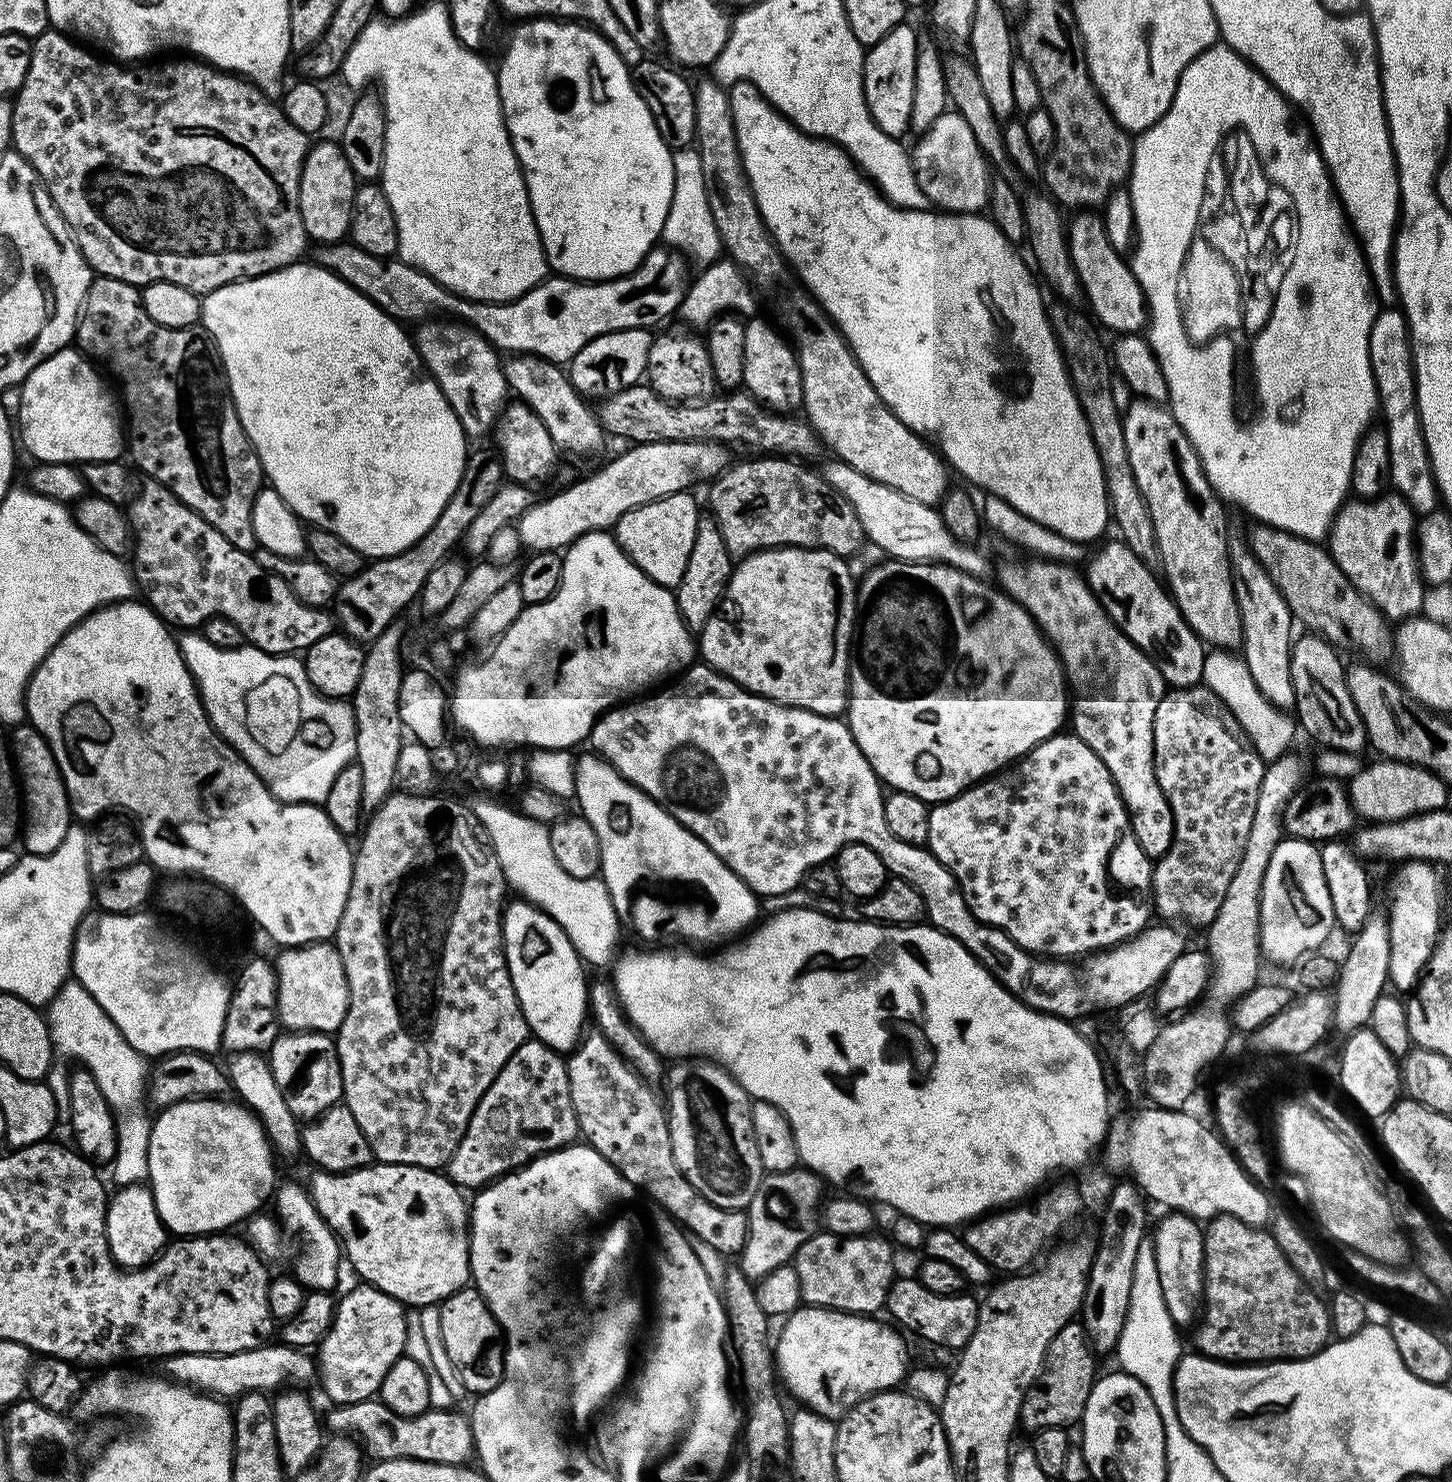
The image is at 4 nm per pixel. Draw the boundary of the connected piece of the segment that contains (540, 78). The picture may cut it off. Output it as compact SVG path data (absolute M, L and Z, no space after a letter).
M532 18L517 24L520 25L513 30L512 37L508 40L508 49L500 60L500 68L498 64L500 106L504 109L504 125L508 127L508 135L512 138L512 148L524 173L524 184L527 186L532 216L543 242L549 269L570 280L581 282L614 280L617 276L633 272L652 251L659 241L656 239L659 238L660 231L668 224L668 211L674 194L673 149L669 148L668 143L660 136L649 107L632 84L629 65L601 32L597 32L587 23L565 22L559 18Z

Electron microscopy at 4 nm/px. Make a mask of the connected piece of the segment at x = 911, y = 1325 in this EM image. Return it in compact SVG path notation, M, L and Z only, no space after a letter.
M896 1278L888 1287L885 1309L897 1320L895 1323L901 1329L909 1328L914 1335L921 1336L926 1343L941 1344L944 1348L962 1350L970 1342L974 1334L974 1326L978 1326L978 1314L980 1313L977 1297L968 1295L934 1294L934 1290L926 1290L926 1286L922 1286L919 1278L912 1278L912 1280Z

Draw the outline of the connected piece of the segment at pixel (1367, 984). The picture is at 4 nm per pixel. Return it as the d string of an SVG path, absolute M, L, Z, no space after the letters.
M1379 914L1369 916L1364 927L1359 929L1355 936L1356 941L1353 942L1348 957L1343 957L1340 975L1334 985L1334 1028L1344 1032L1343 1034L1356 1032L1369 1023L1375 1003L1389 983L1390 938L1387 919Z

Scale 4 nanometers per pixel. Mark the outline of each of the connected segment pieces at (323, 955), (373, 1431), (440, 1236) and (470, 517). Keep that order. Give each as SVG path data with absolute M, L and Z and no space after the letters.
M328 942L288 946L274 963L275 1015L293 1032L334 1034L348 1013L348 979L338 950Z
M379 1399L363 1400L357 1404L342 1404L331 1409L328 1424L333 1433L355 1438L363 1451L377 1460L425 1460L431 1464L463 1464L473 1459L476 1443L472 1437L472 1422L455 1410L423 1412L421 1416L394 1414Z
M373 1162L365 1167L356 1168L352 1172L325 1172L323 1170L313 1171L313 1176L306 1180L308 1195L311 1196L318 1214L330 1225L336 1237L340 1239L343 1255L352 1263L354 1271L360 1275L363 1283L371 1284L380 1292L390 1294L395 1300L405 1306L411 1306L419 1310L427 1304L439 1305L441 1300L450 1298L458 1290L469 1287L472 1280L472 1267L468 1257L468 1233L470 1231L470 1204L459 1184L449 1180L443 1171L434 1168L419 1168L418 1166L398 1166L397 1164L381 1164Z
M473 451L469 455L468 463L464 466L464 473L458 482L458 490L446 502L438 522L434 522L431 530L420 540L417 547L409 548L407 552L397 556L377 559L369 563L360 575L345 579L338 588L338 599L335 601L335 619L342 627L343 635L357 642L371 642L393 627L396 615L415 601L420 595L422 586L434 570L449 555L448 552L460 539L466 536L471 523L501 487L505 479L503 463L495 455L487 456L484 452Z

